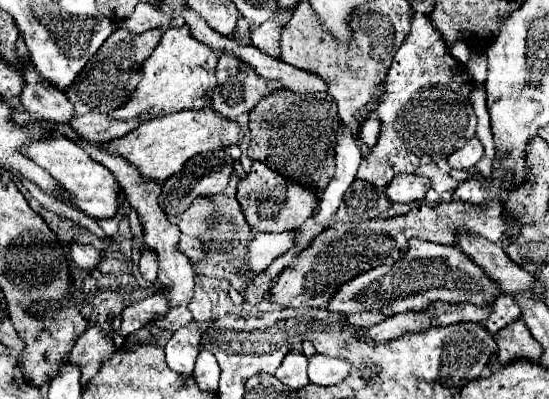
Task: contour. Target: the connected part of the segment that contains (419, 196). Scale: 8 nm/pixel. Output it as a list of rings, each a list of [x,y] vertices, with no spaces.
[[[401,174],[401,176],[395,176],[391,184],[387,184],[385,196],[391,202],[411,204],[411,202],[423,200],[427,188],[429,188],[429,178],[417,176],[417,174]]]

